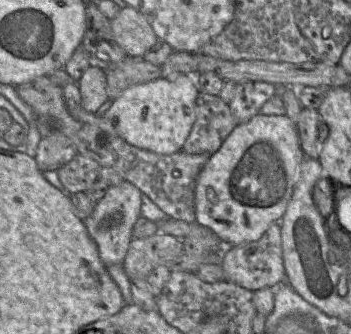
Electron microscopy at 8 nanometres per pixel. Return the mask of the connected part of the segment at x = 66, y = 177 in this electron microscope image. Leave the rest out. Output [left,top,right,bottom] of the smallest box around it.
[57,154,101,194]

